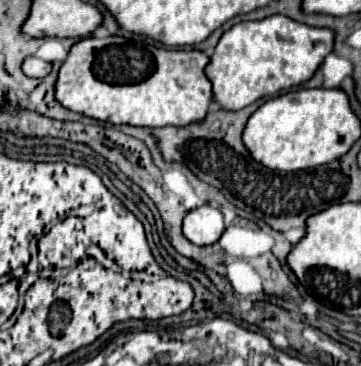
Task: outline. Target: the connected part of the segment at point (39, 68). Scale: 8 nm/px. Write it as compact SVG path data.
M28 56L28 60L24 60L24 64L22 64L22 72L30 78L44 78L50 70L52 70L50 62L44 62L36 56Z

